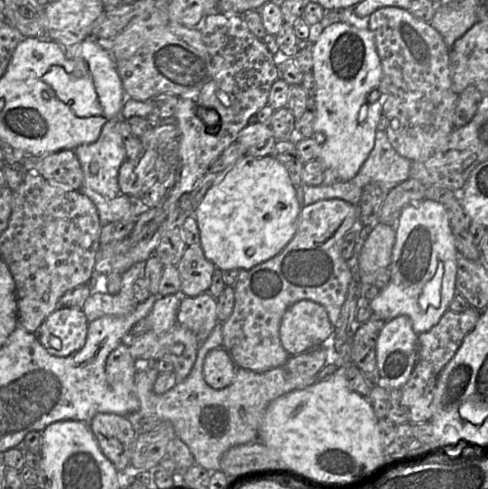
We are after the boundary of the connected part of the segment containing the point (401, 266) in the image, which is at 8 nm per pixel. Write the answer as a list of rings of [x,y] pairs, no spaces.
[[[425,198],[411,203],[402,210],[395,225],[395,232],[396,239],[389,265],[390,281],[369,303],[373,313],[378,314],[385,321],[400,315],[408,316],[412,322],[413,330],[420,334],[429,331],[439,322],[457,293],[455,287],[457,249],[447,209],[442,204]]]

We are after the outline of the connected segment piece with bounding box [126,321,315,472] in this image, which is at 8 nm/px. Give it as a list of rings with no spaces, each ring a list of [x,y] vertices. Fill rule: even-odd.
[[[218,321],[206,341],[200,344],[188,377],[167,392],[156,394],[153,391],[159,374],[156,368],[137,371],[134,388],[139,409],[126,416],[137,435],[139,421],[143,417],[156,415],[162,421],[170,422],[176,437],[180,438],[192,453],[195,464],[210,472],[220,470],[221,457],[231,447],[259,440],[261,421],[270,402],[293,390],[303,389],[315,383],[315,377],[294,376],[284,366],[261,373],[237,368],[235,379],[228,387],[211,388],[204,380],[203,363],[210,350],[222,347],[222,325],[223,323]]]

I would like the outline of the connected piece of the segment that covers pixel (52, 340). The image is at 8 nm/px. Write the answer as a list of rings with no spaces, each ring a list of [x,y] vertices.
[[[58,306],[43,321],[36,335],[50,354],[69,356],[84,346],[88,324],[82,308]]]

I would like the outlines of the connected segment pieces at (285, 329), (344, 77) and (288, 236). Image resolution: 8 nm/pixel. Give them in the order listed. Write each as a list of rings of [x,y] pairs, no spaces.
[[[300,300],[285,311],[279,335],[282,346],[292,356],[314,347],[326,346],[333,330],[322,305],[311,300]]]
[[[336,22],[322,31],[313,45],[312,56],[312,72],[316,83],[313,137],[320,143],[318,160],[325,169],[331,170],[338,180],[348,181],[357,175],[372,151],[377,125],[383,113],[381,97],[373,103],[367,100],[369,93],[378,89],[382,81],[382,64],[376,50],[375,38],[369,29],[359,29],[345,22]]]
[[[244,155],[207,190],[195,209],[200,246],[216,269],[250,269],[278,255],[292,240],[301,208],[282,163],[271,155]]]

